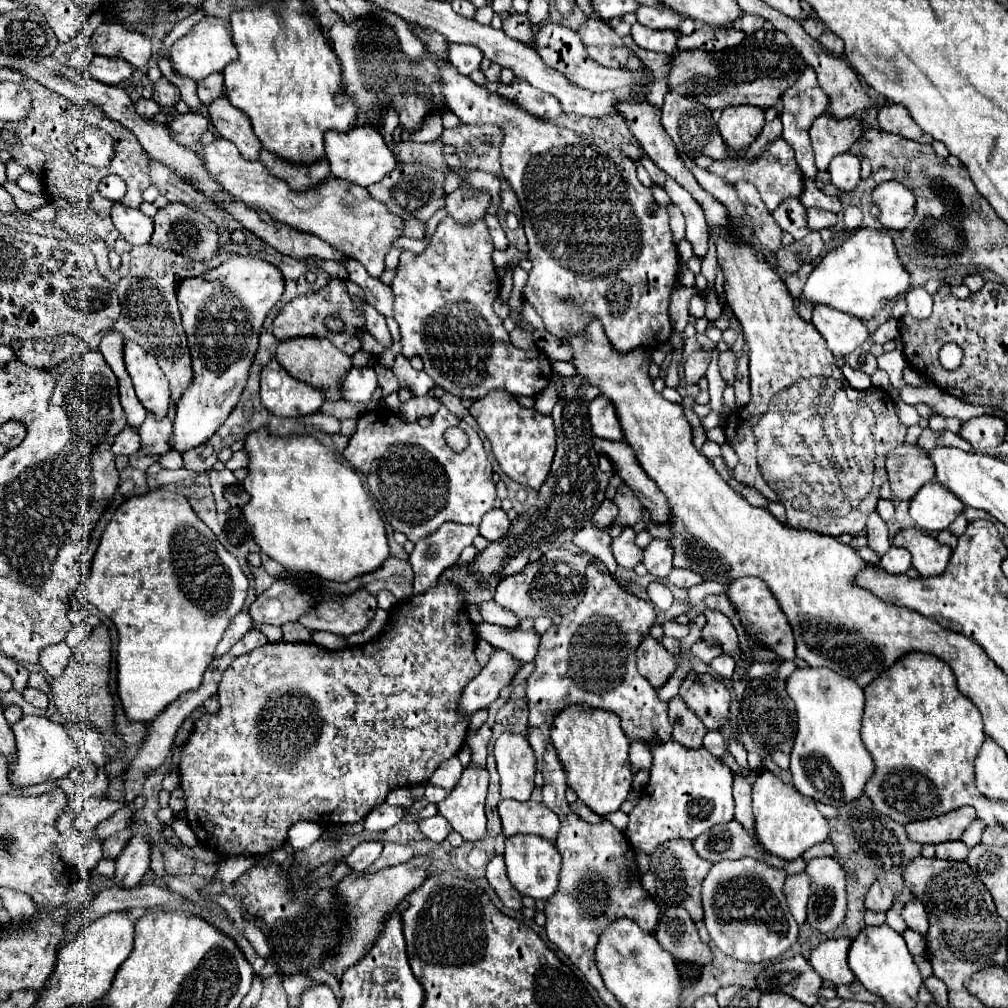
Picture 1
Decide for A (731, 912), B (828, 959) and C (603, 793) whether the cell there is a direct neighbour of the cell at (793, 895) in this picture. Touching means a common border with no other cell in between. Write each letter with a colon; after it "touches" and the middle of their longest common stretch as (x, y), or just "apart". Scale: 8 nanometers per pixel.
A: touches (787, 904)
B: apart
C: apart

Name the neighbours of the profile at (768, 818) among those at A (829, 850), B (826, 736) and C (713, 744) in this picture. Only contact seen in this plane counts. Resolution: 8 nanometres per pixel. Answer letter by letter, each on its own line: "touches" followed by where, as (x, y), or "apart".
A: touches (814, 846)
B: touches (803, 794)
C: apart

